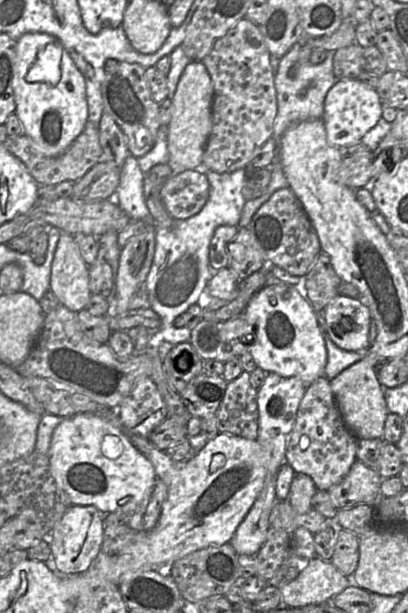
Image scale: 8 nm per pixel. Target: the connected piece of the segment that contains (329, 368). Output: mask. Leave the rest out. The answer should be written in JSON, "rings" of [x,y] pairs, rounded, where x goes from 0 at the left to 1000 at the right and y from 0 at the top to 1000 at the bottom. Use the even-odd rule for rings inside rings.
{"rings":[[[777,515],[777,524],[801,569],[801,592],[794,613],[814,620],[841,604],[887,587],[900,577],[902,569],[887,568],[873,574],[833,569],[809,551],[792,519]]]}

